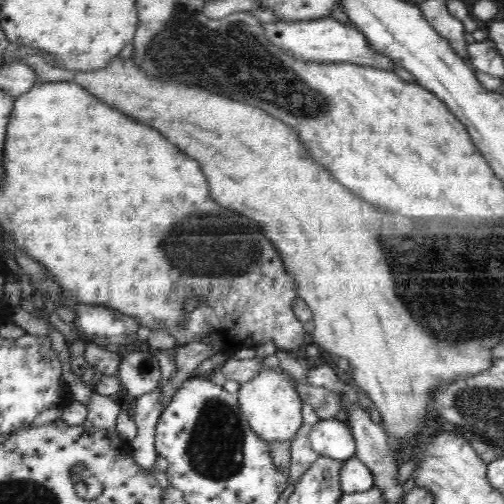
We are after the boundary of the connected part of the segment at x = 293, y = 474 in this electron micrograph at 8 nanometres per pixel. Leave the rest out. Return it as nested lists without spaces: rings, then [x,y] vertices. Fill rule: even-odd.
[[[303,422],[300,430],[292,437],[290,443],[290,484],[295,484],[320,456],[311,447],[310,432],[311,427]]]

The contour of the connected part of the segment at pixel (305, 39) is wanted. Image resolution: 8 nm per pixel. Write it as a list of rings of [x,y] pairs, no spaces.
[[[329,19],[306,21],[278,21],[263,24],[264,35],[274,46],[292,55],[296,60],[307,63],[354,63],[372,66],[393,72],[396,64],[384,55],[375,54],[367,43],[366,37],[354,26]]]

